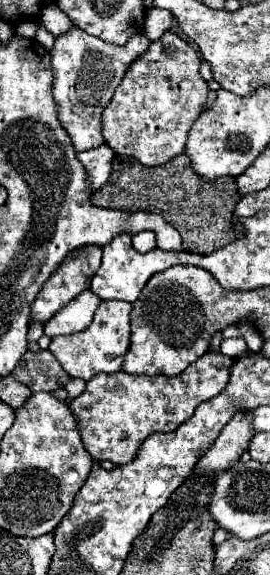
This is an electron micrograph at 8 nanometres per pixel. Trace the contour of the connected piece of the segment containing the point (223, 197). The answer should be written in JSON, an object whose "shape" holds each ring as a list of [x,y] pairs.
{"shape":[[[183,153],[155,167],[147,167],[129,155],[115,155],[109,183],[101,191],[97,191],[97,195],[91,195],[91,203],[95,207],[131,213],[133,211],[159,213],[181,233],[185,251],[203,255],[235,239],[231,217],[237,201],[239,193],[231,177],[205,181],[195,171],[191,171],[191,163]]]}

